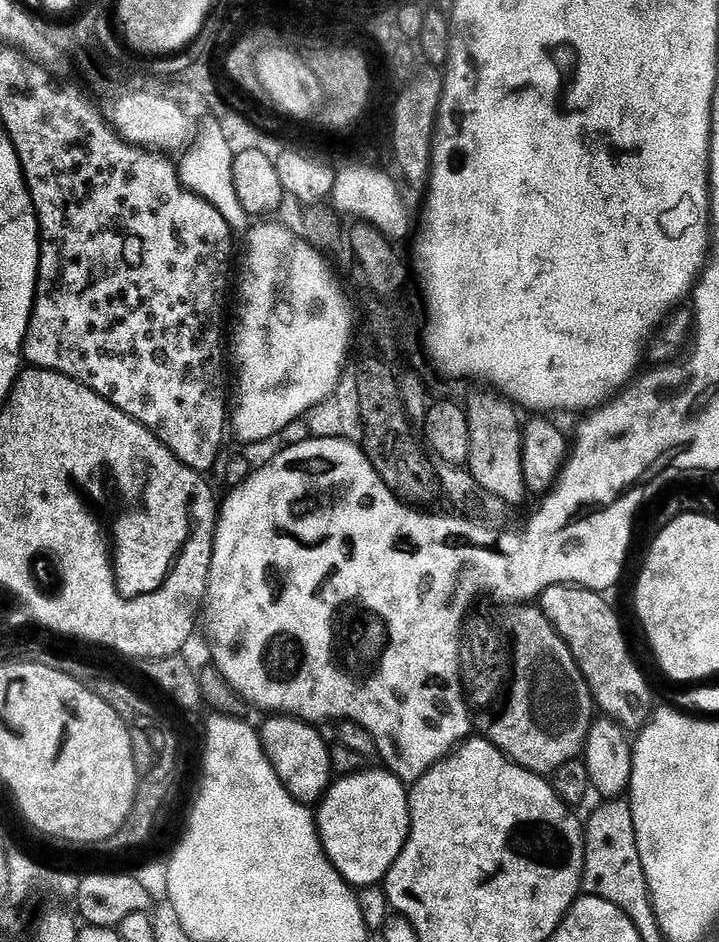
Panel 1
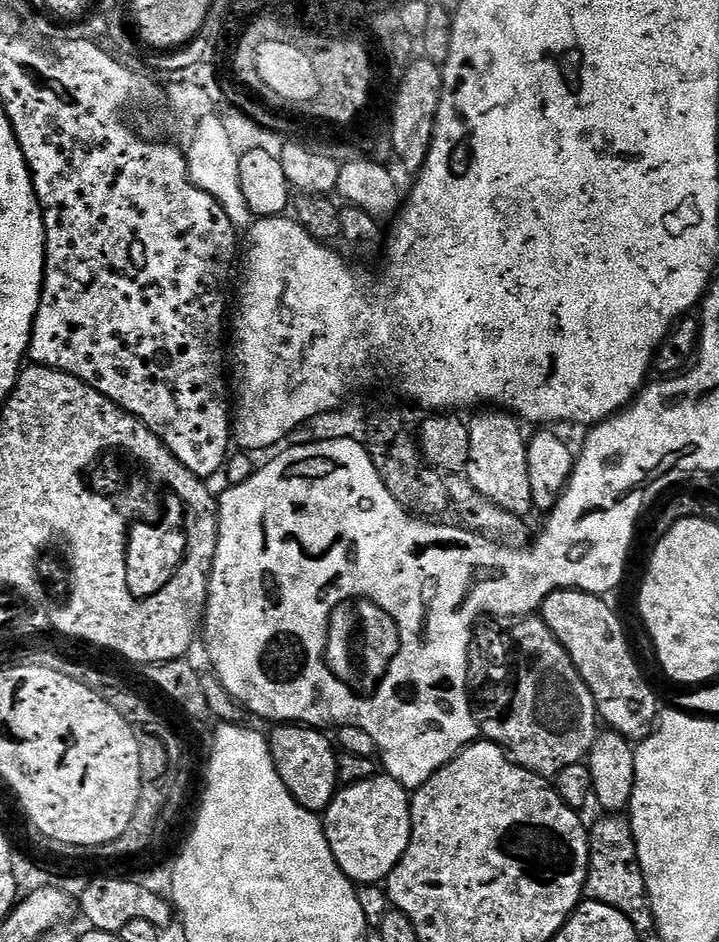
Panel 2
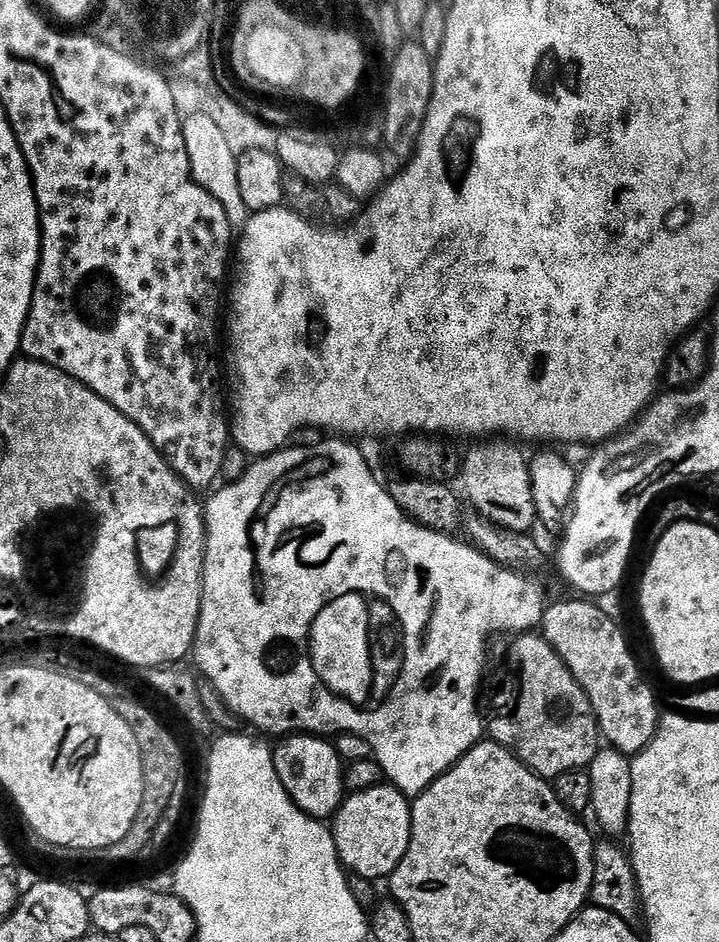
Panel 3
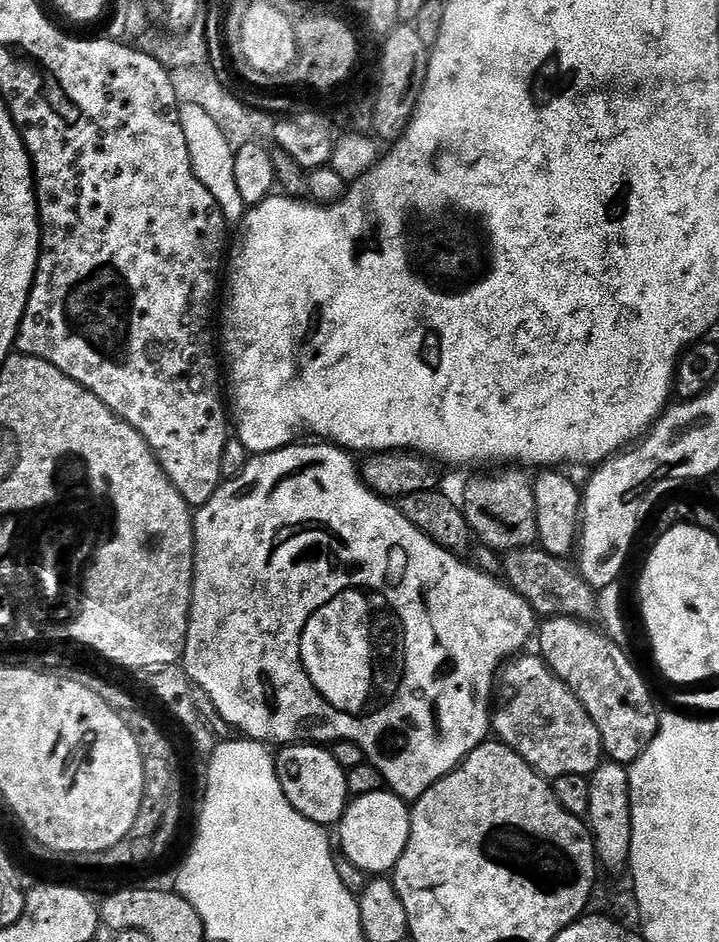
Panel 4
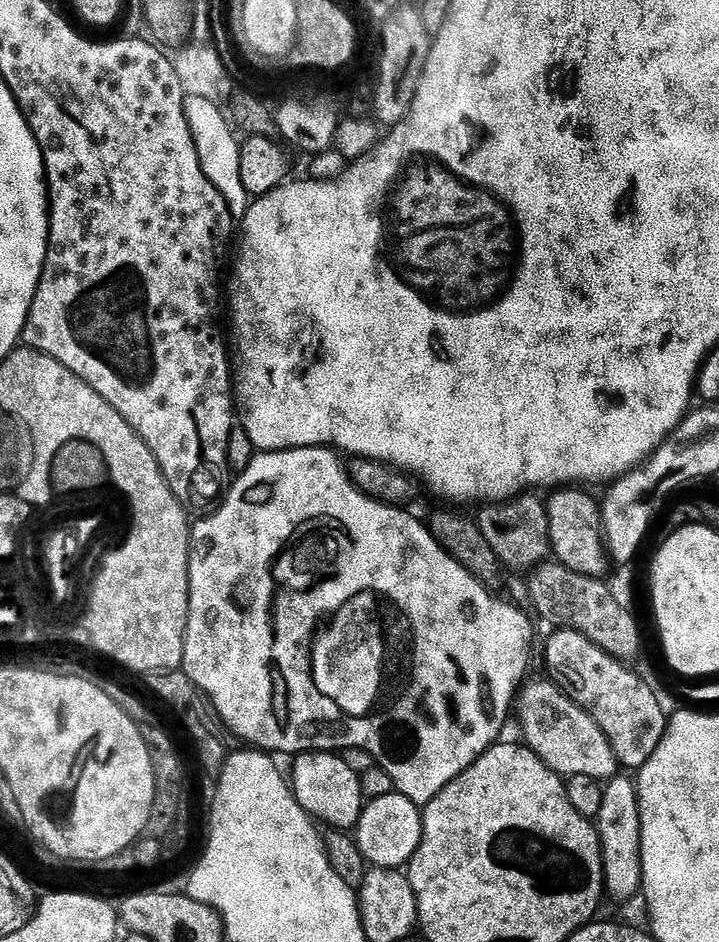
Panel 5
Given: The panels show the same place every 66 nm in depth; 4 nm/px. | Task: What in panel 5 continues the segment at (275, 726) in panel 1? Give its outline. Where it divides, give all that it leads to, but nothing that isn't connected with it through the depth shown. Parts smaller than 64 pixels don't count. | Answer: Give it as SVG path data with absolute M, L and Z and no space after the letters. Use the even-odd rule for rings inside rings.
M301 752L290 772L290 787L302 810L332 830L352 830L360 822L366 803L360 789L360 774L354 773L336 752Z

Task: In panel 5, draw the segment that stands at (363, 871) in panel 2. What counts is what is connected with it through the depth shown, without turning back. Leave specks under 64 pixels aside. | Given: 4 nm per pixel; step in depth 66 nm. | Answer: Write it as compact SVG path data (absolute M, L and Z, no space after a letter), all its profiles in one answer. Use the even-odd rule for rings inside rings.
M393 790L382 798L365 803L360 822L354 829L354 839L369 865L400 870L412 859L412 853L420 845L421 831L421 809L412 804L410 798Z

